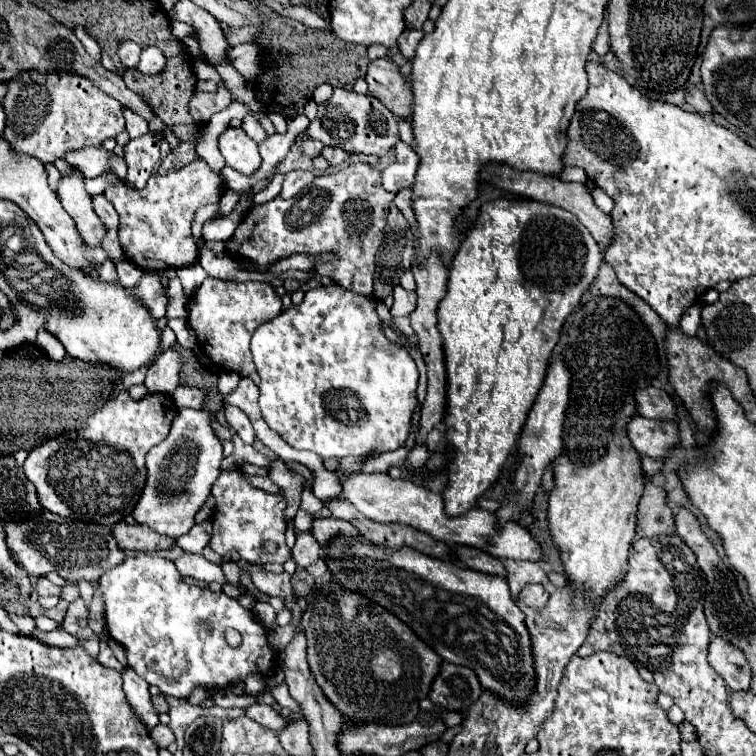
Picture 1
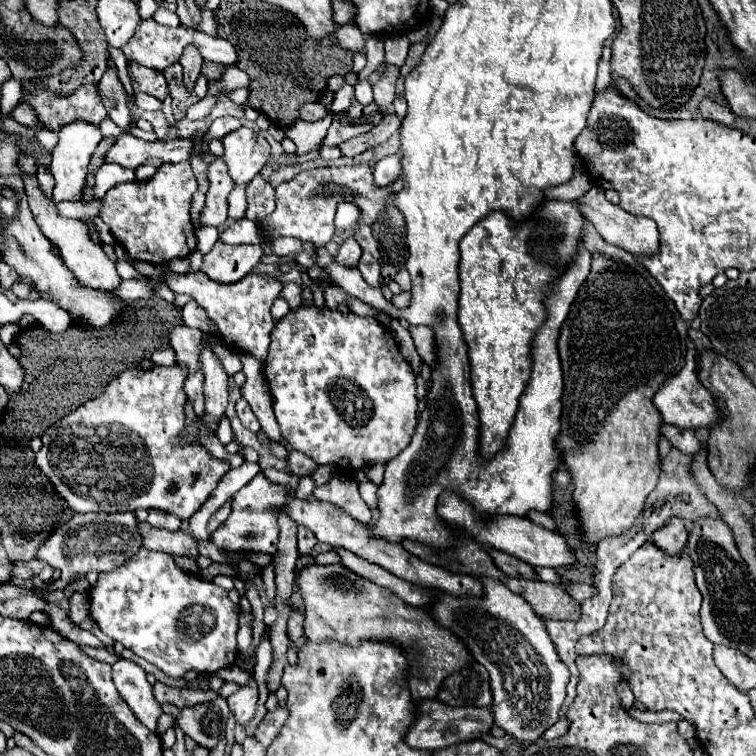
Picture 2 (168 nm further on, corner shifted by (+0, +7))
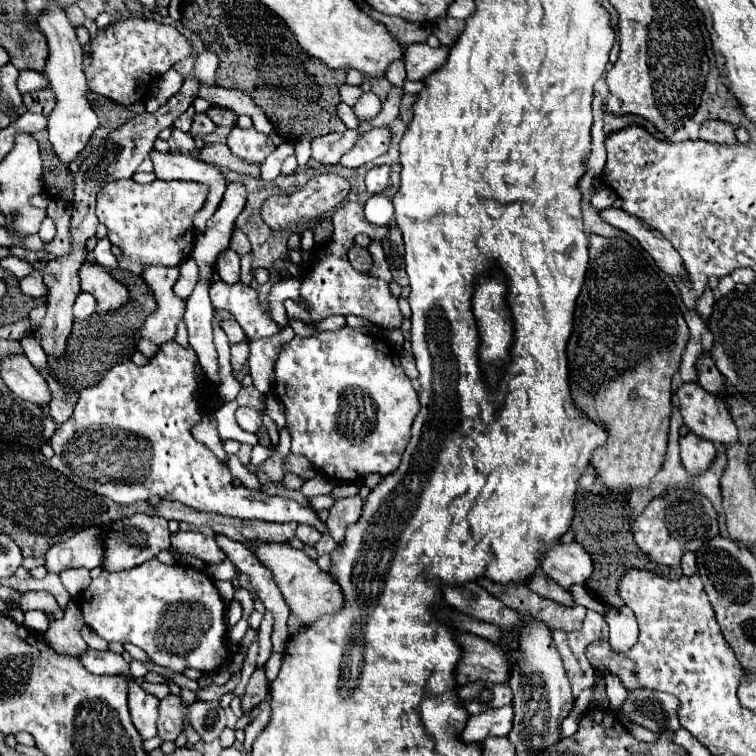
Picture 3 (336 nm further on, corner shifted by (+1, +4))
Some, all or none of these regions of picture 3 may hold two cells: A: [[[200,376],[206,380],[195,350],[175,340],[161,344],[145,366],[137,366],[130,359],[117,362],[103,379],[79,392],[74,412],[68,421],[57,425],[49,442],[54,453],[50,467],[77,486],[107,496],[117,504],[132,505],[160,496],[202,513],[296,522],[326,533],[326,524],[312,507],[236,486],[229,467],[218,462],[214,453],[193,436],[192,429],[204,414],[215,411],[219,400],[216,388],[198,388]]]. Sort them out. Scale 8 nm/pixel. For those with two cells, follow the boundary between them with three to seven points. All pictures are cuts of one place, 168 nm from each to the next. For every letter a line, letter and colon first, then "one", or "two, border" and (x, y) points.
A: one

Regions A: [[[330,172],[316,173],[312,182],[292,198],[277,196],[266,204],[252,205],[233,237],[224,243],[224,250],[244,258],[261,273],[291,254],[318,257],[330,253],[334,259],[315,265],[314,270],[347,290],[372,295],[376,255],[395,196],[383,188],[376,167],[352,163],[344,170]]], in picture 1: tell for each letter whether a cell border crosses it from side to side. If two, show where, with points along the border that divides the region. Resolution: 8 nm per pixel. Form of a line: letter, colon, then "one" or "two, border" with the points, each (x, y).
A: one

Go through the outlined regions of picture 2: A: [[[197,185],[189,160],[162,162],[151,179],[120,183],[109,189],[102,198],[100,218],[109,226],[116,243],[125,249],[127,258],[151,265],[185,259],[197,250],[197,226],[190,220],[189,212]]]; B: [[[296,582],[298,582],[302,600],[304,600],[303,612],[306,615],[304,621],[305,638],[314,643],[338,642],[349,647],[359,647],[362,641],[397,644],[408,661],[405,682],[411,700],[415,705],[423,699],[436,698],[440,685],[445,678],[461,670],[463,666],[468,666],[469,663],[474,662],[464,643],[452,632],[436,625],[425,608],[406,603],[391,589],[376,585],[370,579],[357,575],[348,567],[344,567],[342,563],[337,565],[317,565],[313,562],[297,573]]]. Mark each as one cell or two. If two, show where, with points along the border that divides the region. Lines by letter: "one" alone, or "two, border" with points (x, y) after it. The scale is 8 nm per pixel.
A: one
B: one

